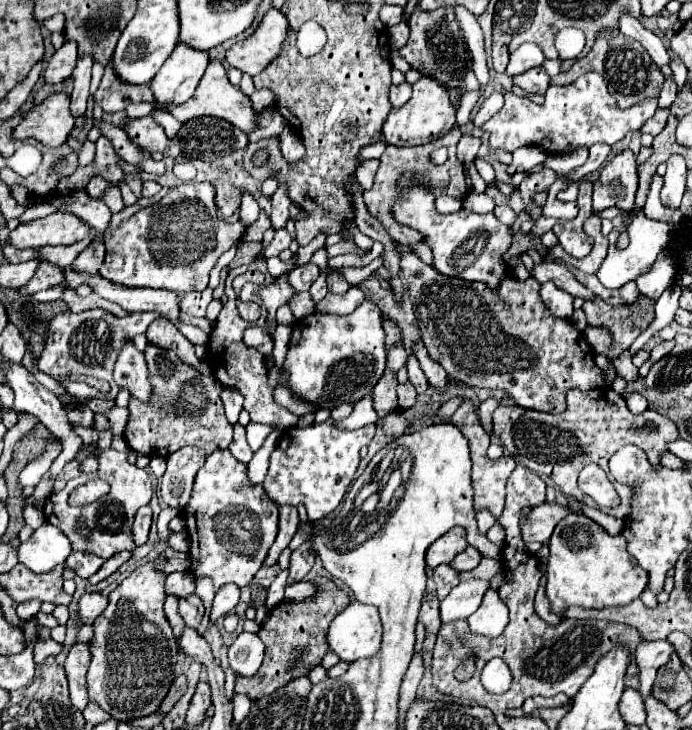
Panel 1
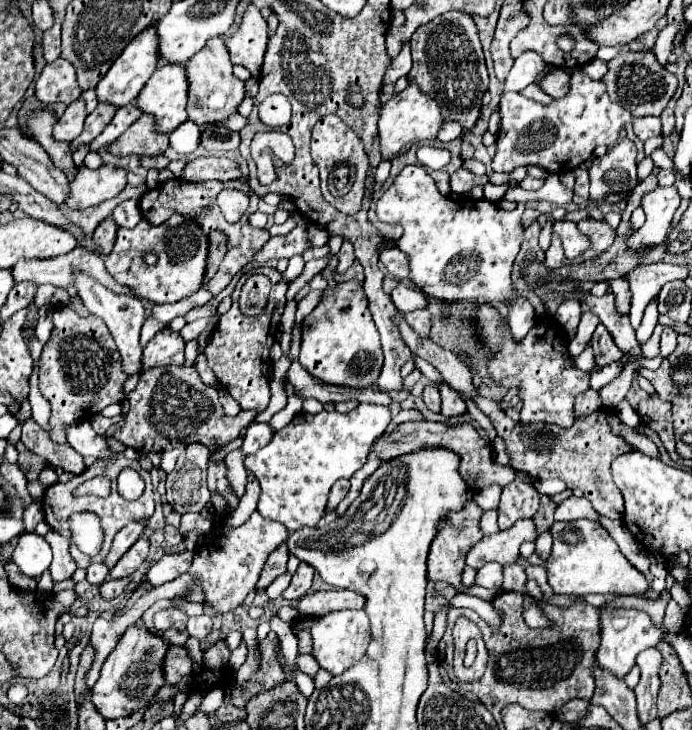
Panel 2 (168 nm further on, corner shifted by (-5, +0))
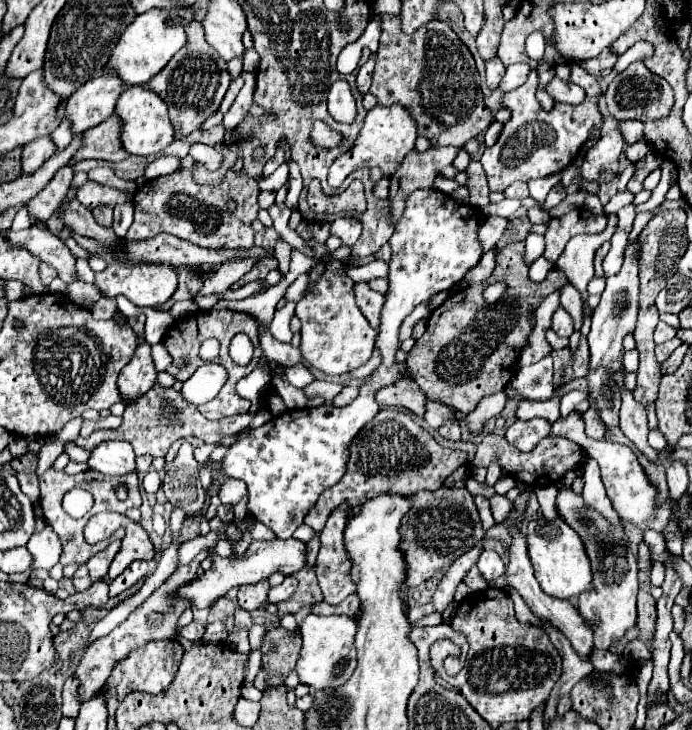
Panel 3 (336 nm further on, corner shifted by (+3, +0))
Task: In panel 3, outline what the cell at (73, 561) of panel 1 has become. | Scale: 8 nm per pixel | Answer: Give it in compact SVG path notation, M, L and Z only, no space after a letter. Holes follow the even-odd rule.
M84 565L76 571L72 583L74 583L74 589L76 589L76 591L86 591L86 589L92 585L92 581L90 581L90 577L88 577L88 569L86 569Z

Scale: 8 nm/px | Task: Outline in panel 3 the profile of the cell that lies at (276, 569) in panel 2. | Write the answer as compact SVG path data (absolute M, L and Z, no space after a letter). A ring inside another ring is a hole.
M260 581L258 585L244 585L242 589L238 589L238 605L244 611L262 609L268 605L268 591L268 581Z

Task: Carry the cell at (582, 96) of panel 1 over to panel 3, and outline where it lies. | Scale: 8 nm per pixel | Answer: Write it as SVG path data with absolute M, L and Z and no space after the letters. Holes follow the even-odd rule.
M570 65L570 67L572 67L572 81L582 89L586 89L588 93L586 101L580 105L556 103L554 111L546 113L536 101L535 93L539 81L535 69L531 70L526 83L520 89L514 89L504 95L504 105L512 111L512 119L504 125L498 143L490 149L484 149L484 155L480 159L488 177L490 191L502 193L514 181L540 179L566 169L578 155L578 149L584 145L590 129L594 125L602 125L602 115L598 111L598 97L602 91L596 79L578 65Z

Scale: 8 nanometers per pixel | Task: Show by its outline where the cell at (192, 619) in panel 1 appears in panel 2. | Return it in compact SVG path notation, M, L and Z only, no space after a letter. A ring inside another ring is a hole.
M204 613L204 615L198 615L198 617L190 617L188 619L188 633L192 637L198 637L198 639L204 639L212 629L212 619Z

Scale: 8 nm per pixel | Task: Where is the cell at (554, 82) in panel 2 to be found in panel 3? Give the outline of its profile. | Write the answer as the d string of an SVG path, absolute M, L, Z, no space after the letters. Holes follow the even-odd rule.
M554 77L548 85L546 85L546 91L552 95L554 101L558 103L572 103L572 105L578 105L586 99L586 91L580 89L576 83L566 83L558 77Z

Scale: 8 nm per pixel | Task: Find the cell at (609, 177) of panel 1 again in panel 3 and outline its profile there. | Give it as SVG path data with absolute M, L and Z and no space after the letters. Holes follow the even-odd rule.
M618 129L602 135L584 155L582 177L586 181L598 181L598 183L612 181L618 173L618 157L622 155L622 151L624 141Z

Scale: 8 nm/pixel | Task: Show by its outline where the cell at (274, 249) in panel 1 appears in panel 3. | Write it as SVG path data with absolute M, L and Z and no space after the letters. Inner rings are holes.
M194 167L180 169L172 175L164 175L146 181L134 193L134 223L126 233L126 241L146 241L160 233L170 233L174 237L186 239L196 245L206 245L214 249L246 249L254 245L252 221L258 217L258 183L246 171L228 169L220 185L200 185L194 181ZM232 199L236 203L234 213L222 213L216 219L216 205L226 205Z

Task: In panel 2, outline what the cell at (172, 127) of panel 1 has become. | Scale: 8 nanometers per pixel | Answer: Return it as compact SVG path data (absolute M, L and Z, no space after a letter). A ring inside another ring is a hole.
M184 121L180 127L176 127L170 133L170 147L176 153L188 155L198 147L198 143L200 143L200 129L192 121Z

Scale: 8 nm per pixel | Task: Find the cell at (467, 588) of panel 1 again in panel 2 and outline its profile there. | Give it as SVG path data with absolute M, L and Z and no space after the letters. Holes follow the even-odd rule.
M486 563L476 573L476 585L484 589L496 589L502 585L502 565L500 563Z

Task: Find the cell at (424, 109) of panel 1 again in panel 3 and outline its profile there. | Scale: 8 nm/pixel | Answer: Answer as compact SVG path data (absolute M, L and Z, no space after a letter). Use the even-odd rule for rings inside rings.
M376 105L372 111L368 111L364 125L354 141L354 147L332 163L328 173L328 183L332 187L338 187L354 169L362 169L362 167L368 169L378 167L384 173L384 177L392 177L398 165L402 163L402 159L408 155L408 151L412 151L414 143L416 143L414 119L406 113L406 109L402 109L400 105L390 105L390 107Z

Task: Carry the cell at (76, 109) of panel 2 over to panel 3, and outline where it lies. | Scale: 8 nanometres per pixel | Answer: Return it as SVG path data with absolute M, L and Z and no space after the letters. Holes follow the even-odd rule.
M42 137L42 141L34 141L34 145L26 145L22 151L22 171L20 177L36 173L48 157L54 155L54 143L50 137Z

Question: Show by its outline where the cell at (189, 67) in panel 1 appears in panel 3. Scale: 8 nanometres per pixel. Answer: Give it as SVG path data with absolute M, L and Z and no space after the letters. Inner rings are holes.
M146 87L124 89L116 101L116 115L122 121L120 143L128 153L148 157L152 153L162 153L172 143L174 127L168 121L168 107L156 93L148 91Z

